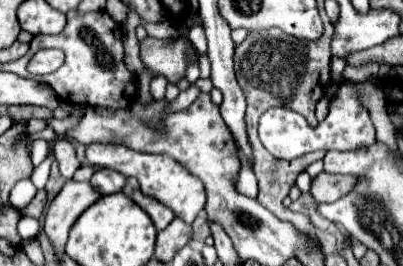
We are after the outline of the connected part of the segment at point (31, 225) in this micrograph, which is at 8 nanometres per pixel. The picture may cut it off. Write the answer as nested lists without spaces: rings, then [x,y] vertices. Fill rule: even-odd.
[[[20,217],[20,221],[18,221],[18,233],[20,233],[20,237],[30,239],[30,237],[34,237],[38,231],[40,231],[40,223],[38,223],[36,219]]]

